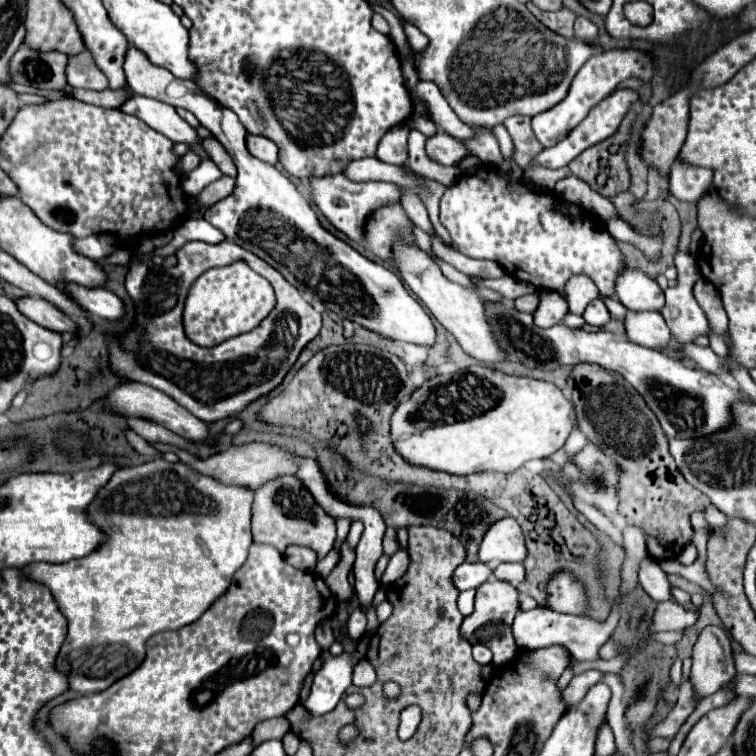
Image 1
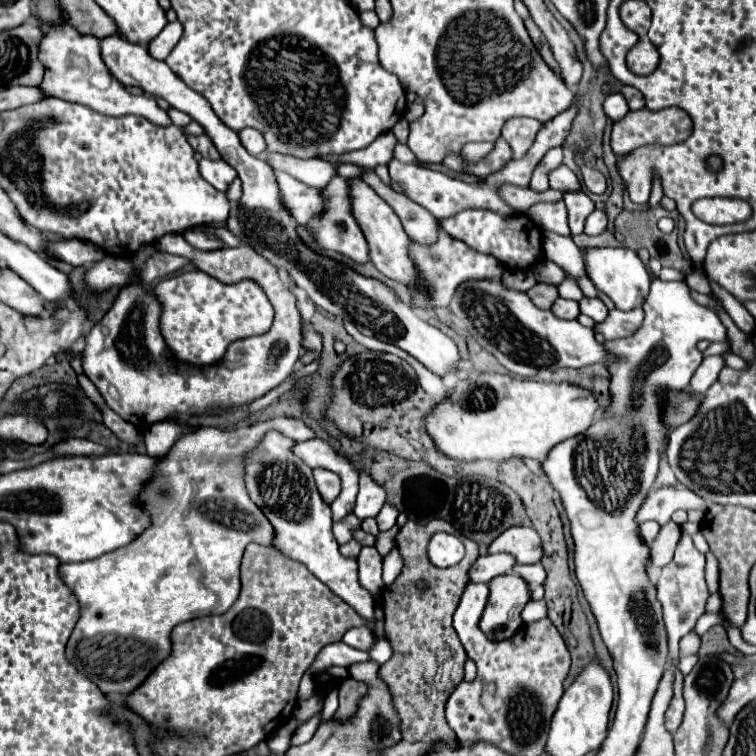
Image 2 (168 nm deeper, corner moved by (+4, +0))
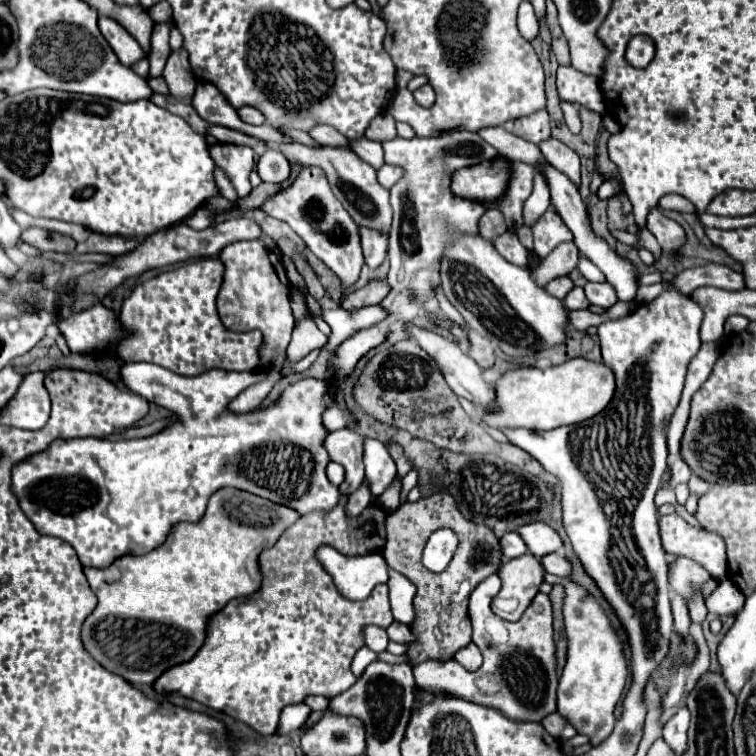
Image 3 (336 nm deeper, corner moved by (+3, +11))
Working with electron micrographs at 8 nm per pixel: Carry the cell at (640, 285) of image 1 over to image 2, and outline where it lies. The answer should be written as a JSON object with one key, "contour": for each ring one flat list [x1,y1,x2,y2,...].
{"contour":[[586,248,584,250,584,266,586,276,594,282,594,286,608,294,618,310,632,310,644,304,650,288,650,276,638,258,638,254,630,248]]}

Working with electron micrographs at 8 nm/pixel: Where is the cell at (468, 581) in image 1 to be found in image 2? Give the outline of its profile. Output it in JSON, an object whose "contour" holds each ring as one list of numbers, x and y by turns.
{"contour":[[510,554,480,556,470,570,470,580,472,582,490,582,492,578,496,578,500,574,510,574,514,564,516,564,514,556,510,556]]}

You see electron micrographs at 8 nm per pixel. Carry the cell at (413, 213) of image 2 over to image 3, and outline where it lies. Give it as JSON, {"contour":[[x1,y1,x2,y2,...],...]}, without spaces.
{"contour":[[315,125,315,129,311,129,309,133,317,143,321,145,329,145,329,147,343,147,343,149,349,149,351,151,351,141,341,135,337,129,329,127,329,125]]}

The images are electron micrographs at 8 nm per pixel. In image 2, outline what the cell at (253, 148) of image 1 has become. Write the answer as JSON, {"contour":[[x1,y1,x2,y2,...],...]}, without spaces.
{"contour":[[246,128,242,132,238,132,240,136,240,142,242,146,252,154,252,156,260,156,264,150,266,150,266,142,264,142,264,136,254,130,254,128]]}

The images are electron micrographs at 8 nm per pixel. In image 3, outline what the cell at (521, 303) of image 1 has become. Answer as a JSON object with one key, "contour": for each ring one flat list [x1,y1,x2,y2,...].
{"contour":[[565,275,565,277,557,277,557,279,549,281,549,283,545,285,545,291,547,291,549,295,553,295,553,297,563,299,565,293,571,291,571,287,573,287,573,283,571,283,571,279]]}

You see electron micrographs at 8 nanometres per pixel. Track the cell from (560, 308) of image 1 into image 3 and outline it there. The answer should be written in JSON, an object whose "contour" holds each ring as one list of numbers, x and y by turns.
{"contour":[[573,287,569,293,567,293,567,297,563,299,563,303,567,305,567,309,587,309,589,307,589,301,587,301,587,297,585,297,585,293,583,293,583,289,581,287]]}

